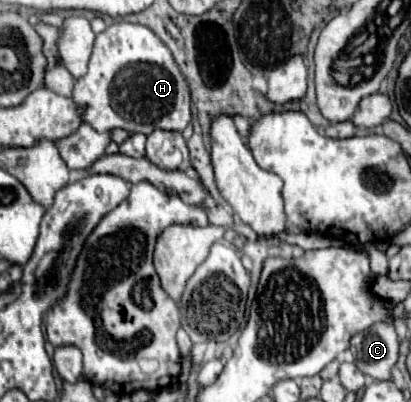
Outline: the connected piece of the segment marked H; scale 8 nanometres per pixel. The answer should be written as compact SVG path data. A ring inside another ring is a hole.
M114 22L96 36L88 72L78 78L72 98L88 106L84 120L98 132L114 128L142 134L156 128L182 132L192 118L190 90L170 48L142 24Z

